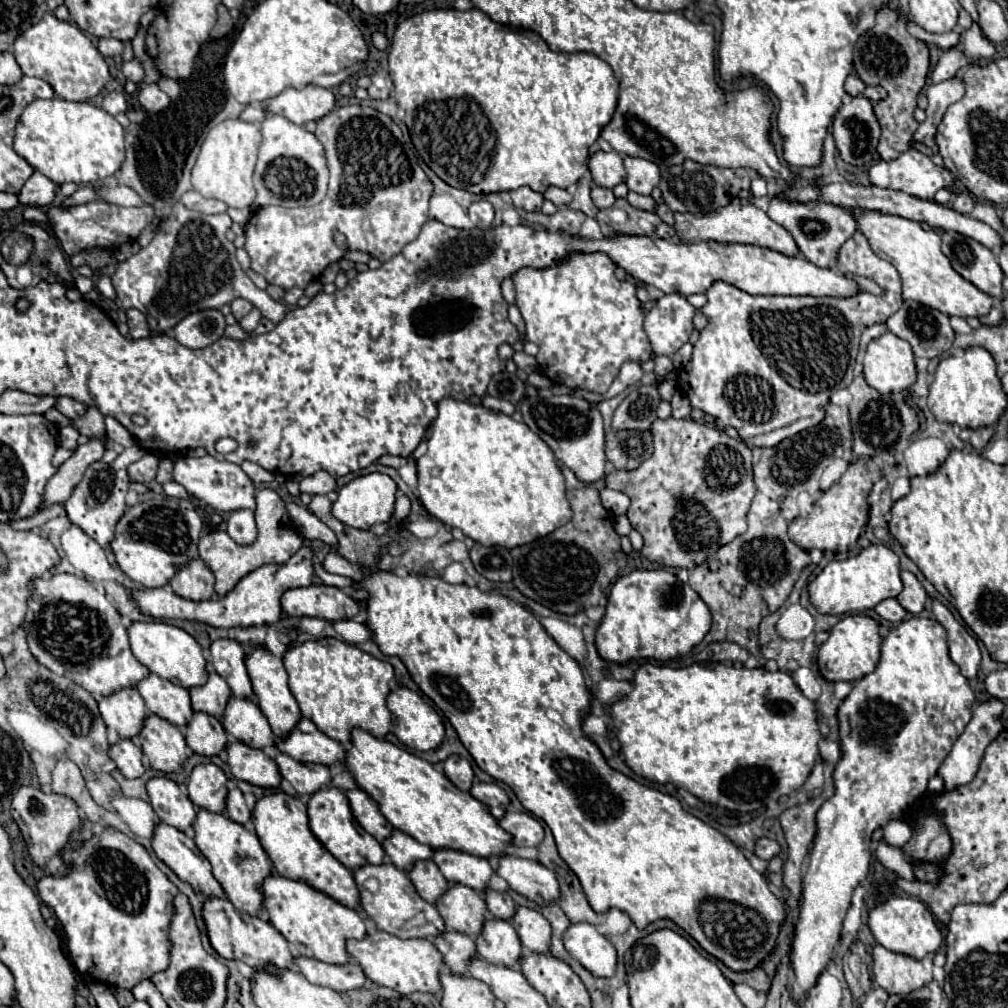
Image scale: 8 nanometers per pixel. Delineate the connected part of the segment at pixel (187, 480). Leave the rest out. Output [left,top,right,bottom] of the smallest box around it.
[173,456,255,512]

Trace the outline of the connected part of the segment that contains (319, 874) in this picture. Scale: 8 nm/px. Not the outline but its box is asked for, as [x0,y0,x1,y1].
[253,792,359,908]

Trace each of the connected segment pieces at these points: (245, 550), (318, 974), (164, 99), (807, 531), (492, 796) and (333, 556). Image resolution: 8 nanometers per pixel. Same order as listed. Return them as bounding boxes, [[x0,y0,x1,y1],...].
[[199,488,305,598],[293,956,367,992],[137,84,171,112],[789,462,877,556],[469,782,509,820],[325,550,365,582]]

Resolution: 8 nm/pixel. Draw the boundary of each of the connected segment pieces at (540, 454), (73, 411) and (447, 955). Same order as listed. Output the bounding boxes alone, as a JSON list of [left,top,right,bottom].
[[417,398,573,546],[55,398,87,418],[433,930,477,974]]

